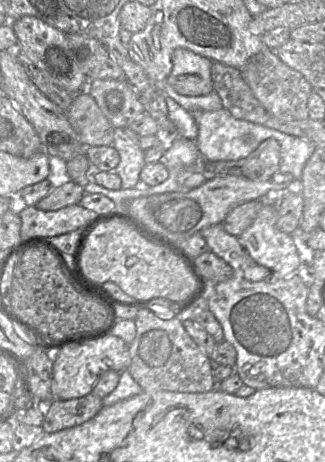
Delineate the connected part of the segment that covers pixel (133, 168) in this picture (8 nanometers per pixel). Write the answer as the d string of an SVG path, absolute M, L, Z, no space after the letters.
M114 130L112 143L120 156L118 165L112 170L121 179L122 189L135 188L140 183L140 172L144 165L144 151L122 133Z

